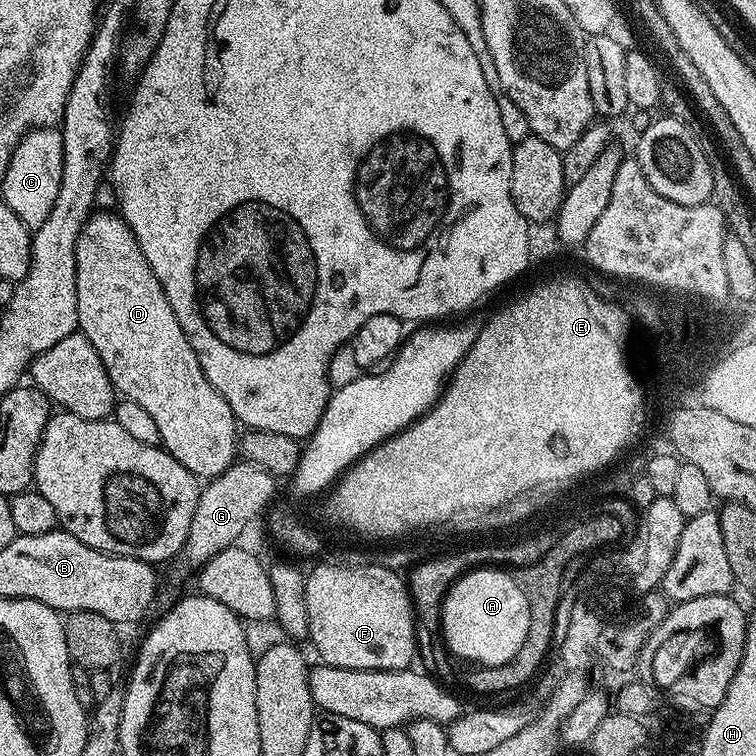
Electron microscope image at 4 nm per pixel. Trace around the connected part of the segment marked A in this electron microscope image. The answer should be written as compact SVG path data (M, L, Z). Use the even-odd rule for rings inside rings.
M496 566L466 573L444 599L443 643L453 657L473 660L471 663L476 666L510 662L522 650L529 626L530 606L526 606L526 594L522 594L519 584L507 571Z

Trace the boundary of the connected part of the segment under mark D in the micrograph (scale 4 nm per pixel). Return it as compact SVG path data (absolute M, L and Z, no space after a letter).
M99 212L89 216L88 221L82 226L82 234L78 234L76 243L76 297L78 298L79 331L83 332L84 337L90 342L90 346L94 346L94 350L98 350L98 358L102 358L102 366L108 372L110 382L117 393L123 399L138 402L138 406L142 406L142 410L146 410L146 414L150 414L150 418L154 418L154 422L158 422L160 444L164 451L170 453L178 462L182 462L182 466L186 466L186 470L190 470L201 481L207 482L211 478L223 474L237 459L238 431L236 432L236 428L238 429L238 421L230 410L226 398L222 398L222 394L218 394L218 390L214 390L214 386L210 386L178 318L174 318L174 310L170 306L158 278L154 278L154 270L150 270L150 262L146 262L146 254L142 254L142 246L138 246L138 238L134 238L134 230L130 230L130 226L123 216L119 214L111 216L108 212Z

